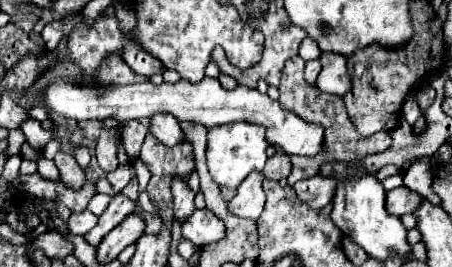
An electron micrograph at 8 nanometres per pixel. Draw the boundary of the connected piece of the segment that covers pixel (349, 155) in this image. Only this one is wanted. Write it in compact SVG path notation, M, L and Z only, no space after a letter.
M294 56L290 60L286 60L286 66L282 70L282 80L280 80L280 102L286 110L298 114L302 120L306 122L318 122L324 126L326 130L326 154L318 154L318 158L302 158L302 156L290 156L294 166L292 172L288 176L288 186L292 186L294 182L302 180L302 178L310 178L314 174L318 174L320 166L324 162L330 160L340 160L340 162L354 162L354 160L362 160L368 154L378 154L384 152L391 144L392 139L389 133L379 132L376 133L374 138L360 138L356 140L356 128L346 112L346 106L342 102L340 96L334 94L324 94L318 88L306 84L304 80L304 60L300 56Z

